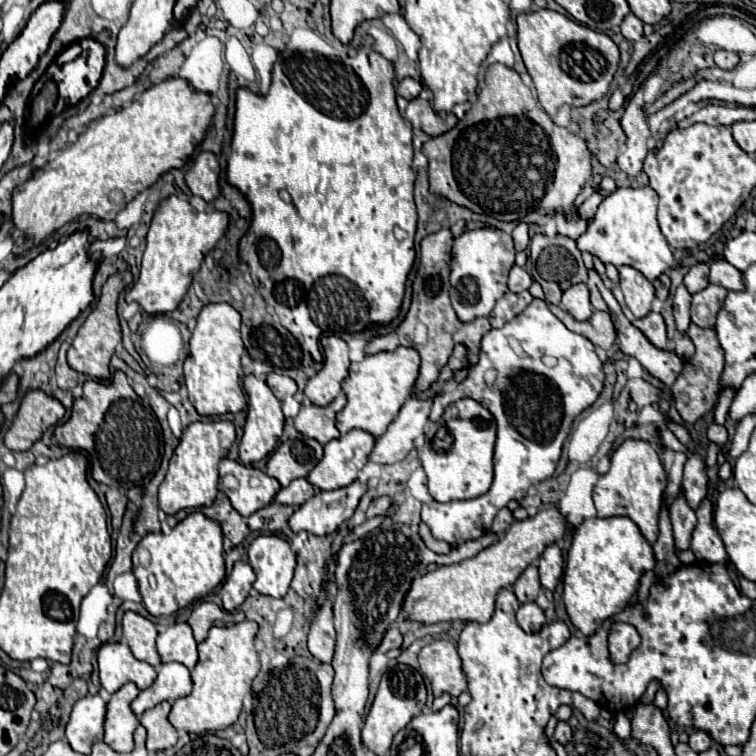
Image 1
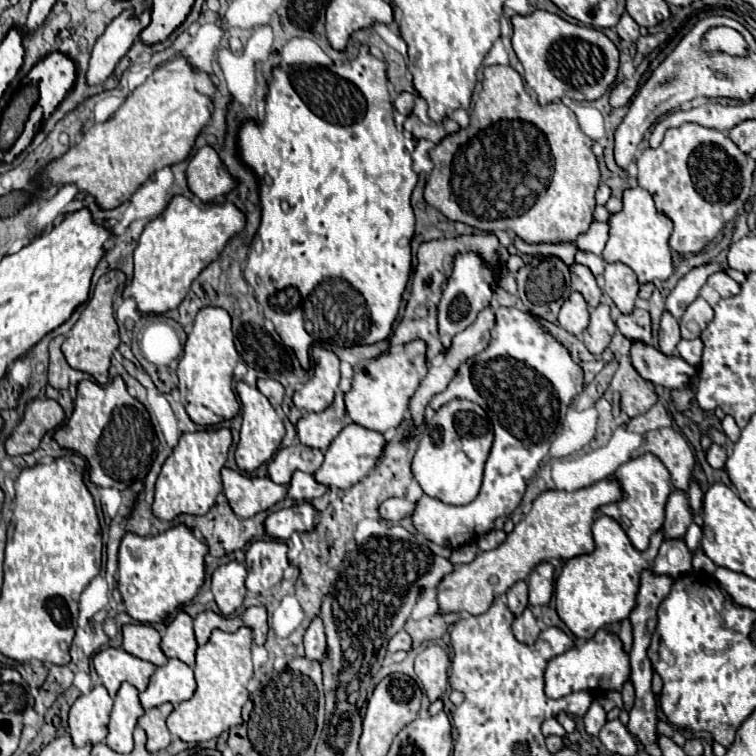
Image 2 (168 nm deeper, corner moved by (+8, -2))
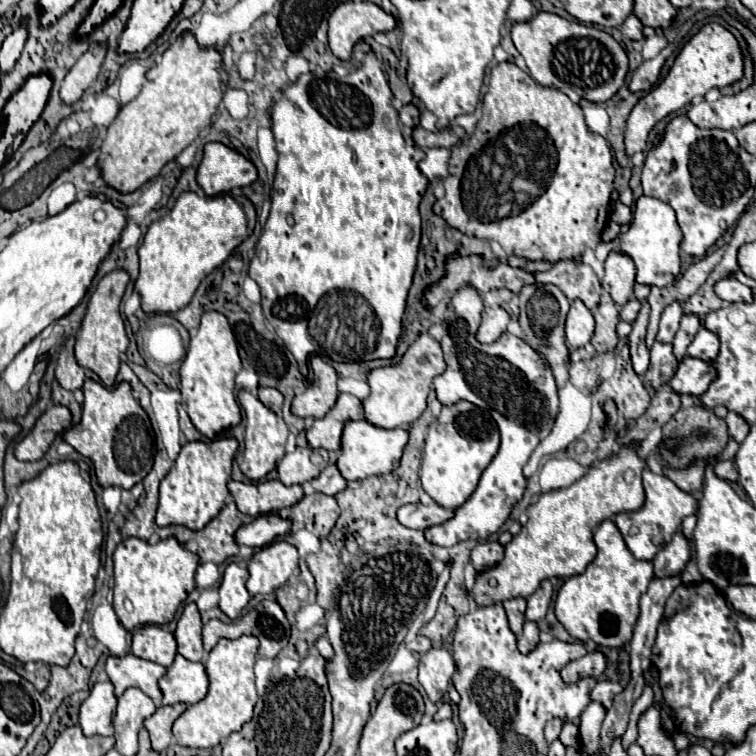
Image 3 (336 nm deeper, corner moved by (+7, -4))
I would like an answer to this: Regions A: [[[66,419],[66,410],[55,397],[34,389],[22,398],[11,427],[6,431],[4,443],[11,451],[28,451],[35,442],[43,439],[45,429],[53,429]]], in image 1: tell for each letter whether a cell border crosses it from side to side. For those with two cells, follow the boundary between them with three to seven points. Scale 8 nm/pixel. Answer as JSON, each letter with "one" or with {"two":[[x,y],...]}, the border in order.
{"A":"one"}

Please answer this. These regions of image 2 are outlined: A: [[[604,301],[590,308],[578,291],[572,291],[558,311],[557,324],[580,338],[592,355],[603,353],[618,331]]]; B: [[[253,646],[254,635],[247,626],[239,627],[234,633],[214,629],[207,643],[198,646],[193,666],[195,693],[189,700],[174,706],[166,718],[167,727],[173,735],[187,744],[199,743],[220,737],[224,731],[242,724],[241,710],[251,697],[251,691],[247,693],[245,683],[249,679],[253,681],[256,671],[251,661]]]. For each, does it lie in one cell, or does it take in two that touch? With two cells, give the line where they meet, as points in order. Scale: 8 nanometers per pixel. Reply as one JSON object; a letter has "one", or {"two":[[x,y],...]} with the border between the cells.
{"A":{"two":[[589,307],[587,309],[589,314],[588,324],[579,334],[580,337]]},"B":"one"}

